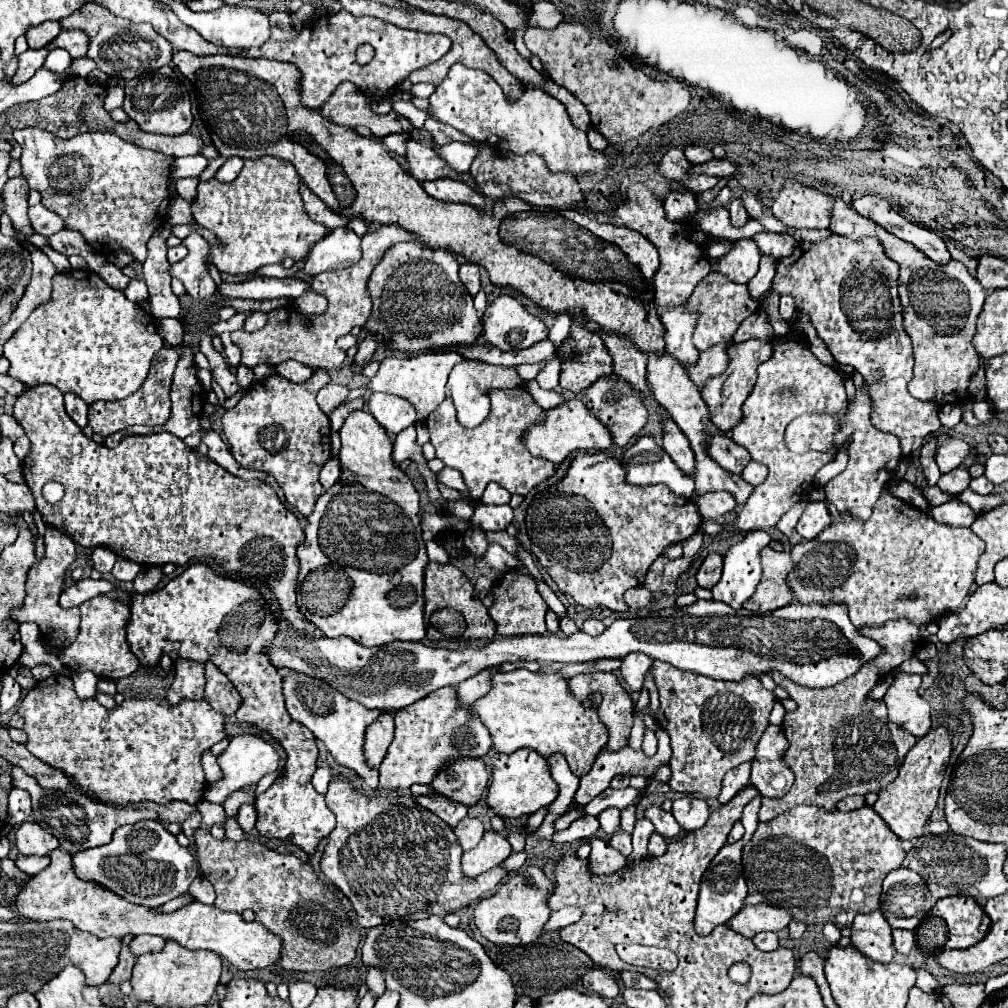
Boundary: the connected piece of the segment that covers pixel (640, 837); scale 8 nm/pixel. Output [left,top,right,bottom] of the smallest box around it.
[628,818,654,864]

